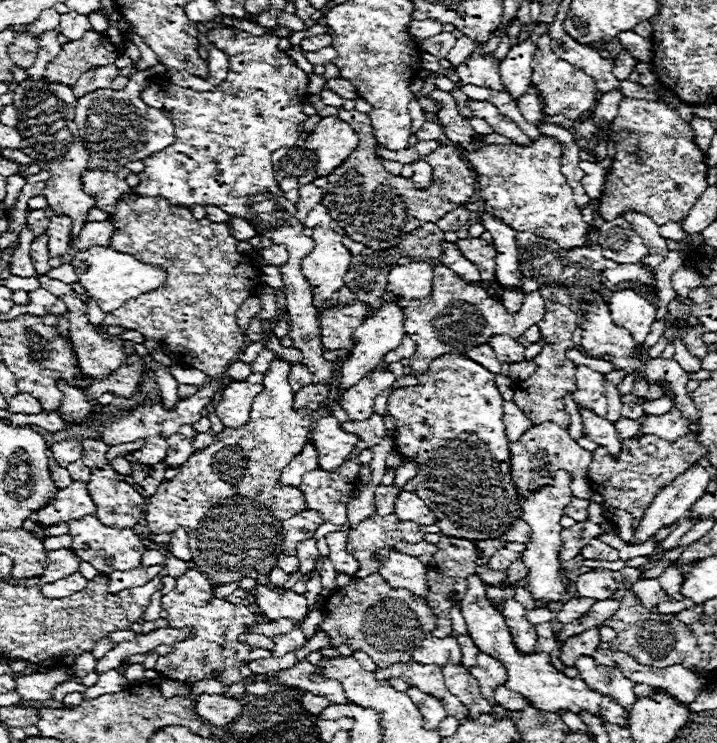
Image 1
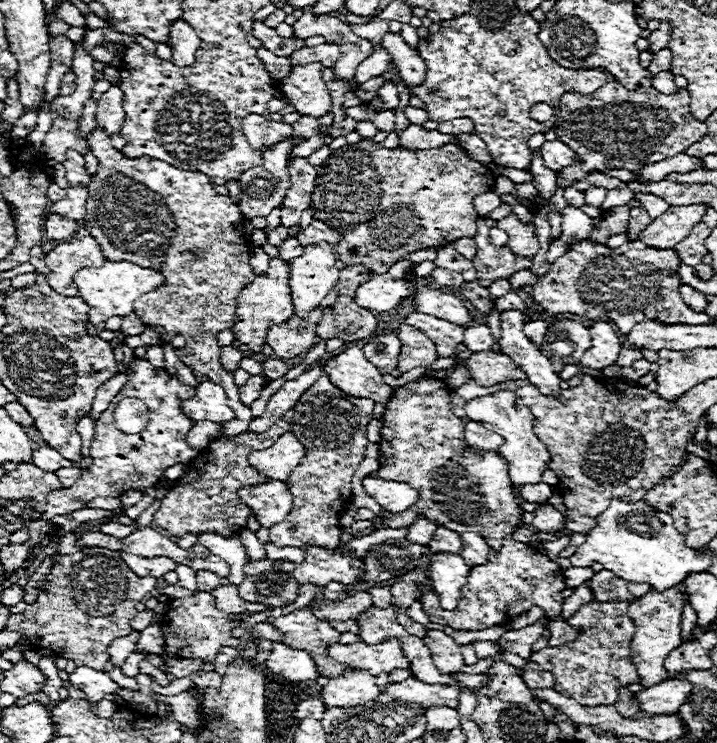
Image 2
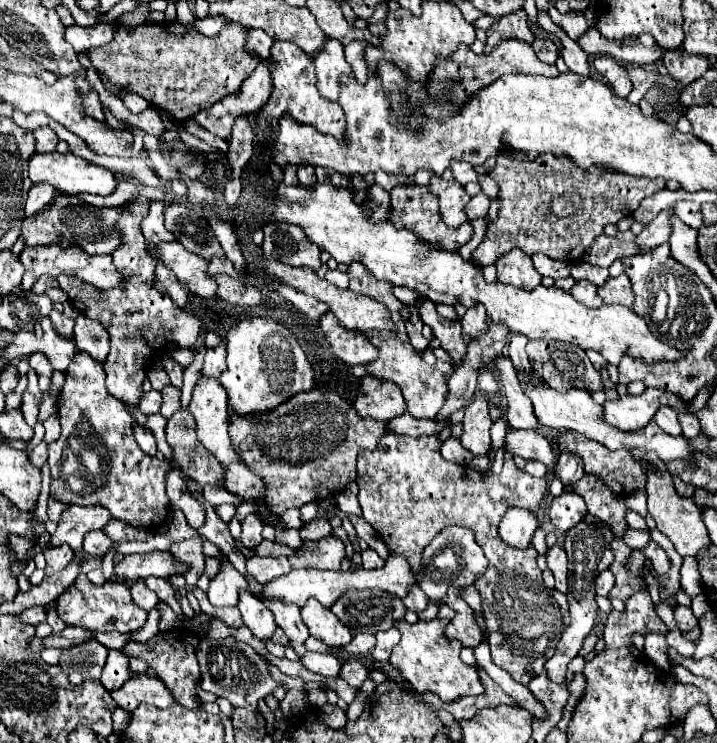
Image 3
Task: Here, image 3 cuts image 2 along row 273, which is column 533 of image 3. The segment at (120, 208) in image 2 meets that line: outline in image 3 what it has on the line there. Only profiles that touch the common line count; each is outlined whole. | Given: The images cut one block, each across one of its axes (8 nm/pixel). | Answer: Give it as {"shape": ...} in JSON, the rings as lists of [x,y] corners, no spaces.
{"shape":[[[504,150],[498,152],[496,166],[490,170],[488,176],[500,188],[500,192],[498,192],[500,212],[498,212],[498,220],[488,224],[488,234],[484,236],[480,246],[472,252],[472,260],[480,262],[482,266],[494,264],[498,260],[498,256],[502,256],[514,248],[522,248],[526,254],[540,252],[554,260],[578,262],[582,258],[582,254],[586,252],[586,248],[590,248],[594,238],[598,234],[602,234],[606,224],[616,224],[624,216],[630,216],[638,208],[642,198],[652,196],[654,192],[664,188],[662,178],[638,178],[638,176],[621,172],[610,172],[610,170],[604,170],[597,166],[591,167],[588,171],[576,166],[568,156],[546,154],[532,162],[518,160],[518,158],[512,158]]]}

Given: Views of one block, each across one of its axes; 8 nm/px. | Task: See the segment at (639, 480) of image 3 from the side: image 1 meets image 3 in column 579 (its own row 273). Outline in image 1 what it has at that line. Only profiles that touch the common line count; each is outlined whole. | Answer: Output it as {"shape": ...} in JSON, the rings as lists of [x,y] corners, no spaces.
{"shape":[[[438,264],[434,266],[434,272],[436,284],[432,288],[432,296],[424,300],[412,300],[412,304],[404,308],[404,332],[410,334],[416,342],[416,352],[410,356],[410,366],[414,372],[424,372],[436,356],[464,354],[478,344],[486,344],[492,334],[506,334],[516,338],[544,316],[544,300],[540,290],[528,292],[522,308],[516,314],[508,314],[500,300],[490,298],[482,286],[464,282],[448,266]]]}

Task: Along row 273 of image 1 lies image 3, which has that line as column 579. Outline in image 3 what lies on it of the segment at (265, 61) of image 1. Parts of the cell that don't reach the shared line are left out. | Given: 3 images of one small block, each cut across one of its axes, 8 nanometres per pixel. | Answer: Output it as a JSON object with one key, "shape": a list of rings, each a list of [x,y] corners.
{"shape":[[[578,280],[578,282],[572,286],[570,294],[572,294],[578,302],[582,302],[582,304],[586,304],[586,306],[590,306],[590,308],[598,308],[598,306],[604,304],[602,300],[598,300],[598,286],[592,284],[592,282],[588,282],[588,280]]]}

